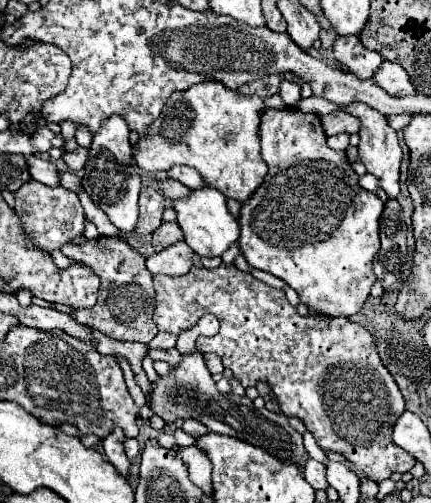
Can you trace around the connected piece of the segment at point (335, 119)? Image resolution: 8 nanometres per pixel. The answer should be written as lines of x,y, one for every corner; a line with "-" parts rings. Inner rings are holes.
337,110
333,114
327,114
321,118
321,124
323,124
323,130
327,136
335,136
335,134
355,134
359,132
359,120
343,110

